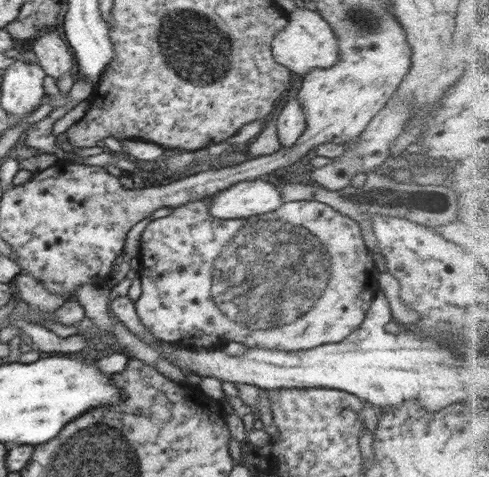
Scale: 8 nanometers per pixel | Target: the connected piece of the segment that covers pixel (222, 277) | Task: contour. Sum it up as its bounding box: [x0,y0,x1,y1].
[134,197,380,350]

